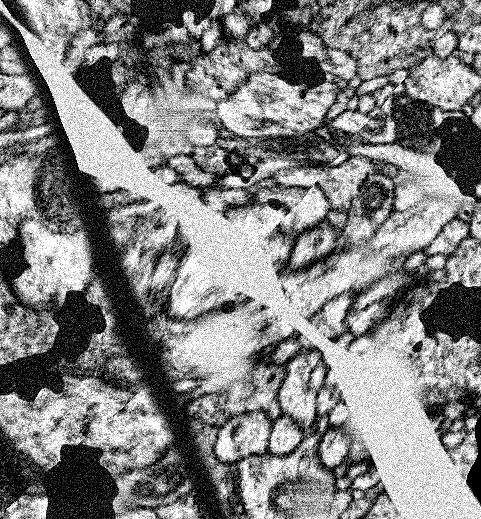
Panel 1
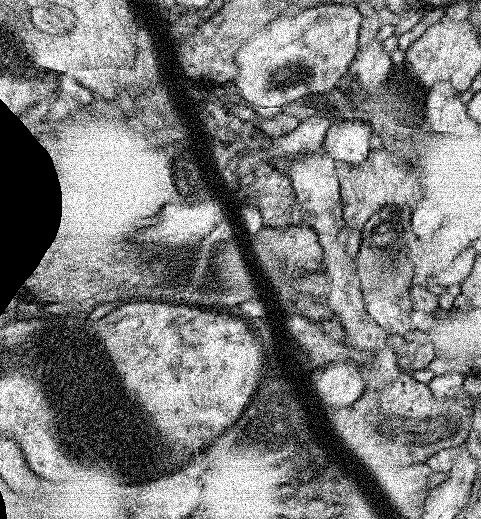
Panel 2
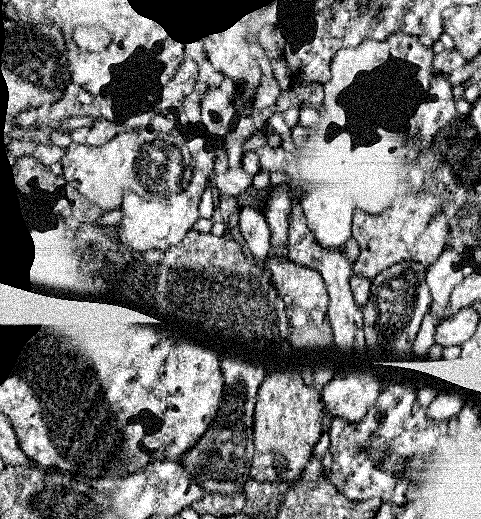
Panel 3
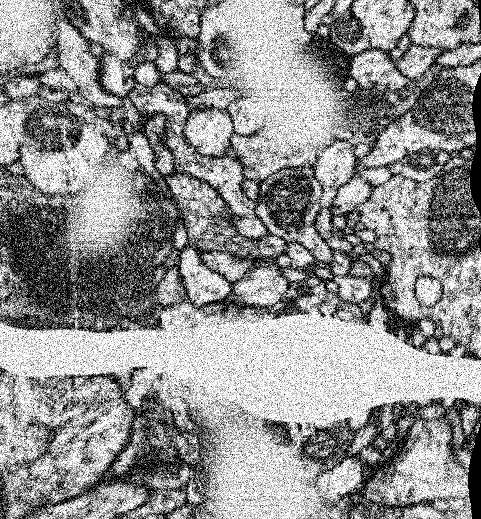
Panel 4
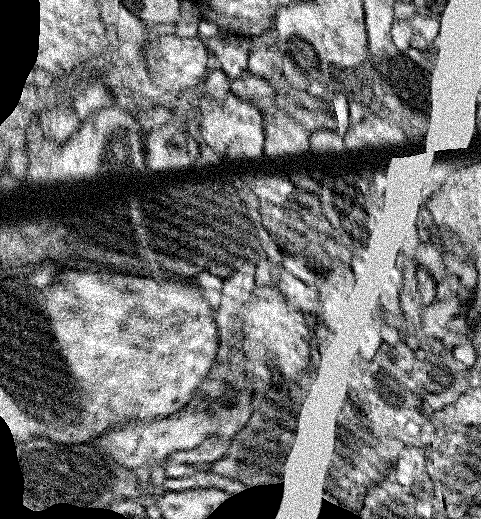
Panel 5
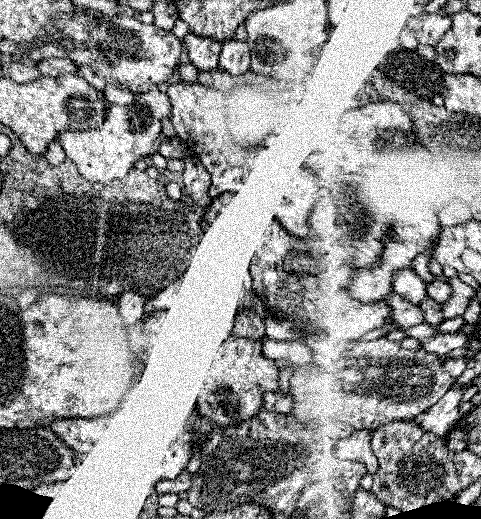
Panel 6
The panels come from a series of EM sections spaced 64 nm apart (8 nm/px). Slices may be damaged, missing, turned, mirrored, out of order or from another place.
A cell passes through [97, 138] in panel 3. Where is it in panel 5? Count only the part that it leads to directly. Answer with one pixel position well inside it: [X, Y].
[59, 126]

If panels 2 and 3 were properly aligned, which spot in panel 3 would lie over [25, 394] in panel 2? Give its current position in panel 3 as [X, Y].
[18, 387]

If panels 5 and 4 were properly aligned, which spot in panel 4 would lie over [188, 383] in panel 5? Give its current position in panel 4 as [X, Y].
[104, 459]

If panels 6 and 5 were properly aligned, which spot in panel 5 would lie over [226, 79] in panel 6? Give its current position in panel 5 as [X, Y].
[259, 83]

